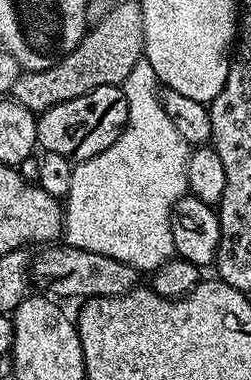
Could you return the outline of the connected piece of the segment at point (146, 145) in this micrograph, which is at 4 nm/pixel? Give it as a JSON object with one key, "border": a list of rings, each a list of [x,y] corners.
{"border":[[[142,56],[138,64],[134,64],[130,76],[126,76],[122,84],[122,89],[128,105],[128,123],[118,140],[114,140],[114,144],[106,148],[106,152],[98,152],[98,156],[90,156],[90,160],[73,165],[70,192],[62,202],[62,238],[67,245],[74,248],[98,252],[102,256],[114,256],[114,260],[122,260],[138,272],[151,272],[157,270],[162,263],[169,262],[176,254],[172,235],[172,209],[188,193],[186,164],[190,147],[182,132],[174,128],[174,120],[170,120],[167,105],[162,98],[160,102],[156,95],[161,93],[162,87],[156,81],[156,73],[154,68],[150,68],[147,58]]]}

